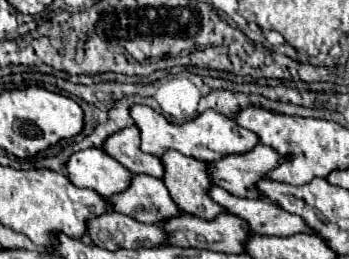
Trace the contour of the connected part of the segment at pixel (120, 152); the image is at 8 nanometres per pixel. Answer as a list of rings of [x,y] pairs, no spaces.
[[[124,127],[118,133],[112,133],[102,149],[122,163],[130,173],[146,173],[152,177],[162,177],[164,169],[158,157],[140,151],[140,131],[138,127]]]

